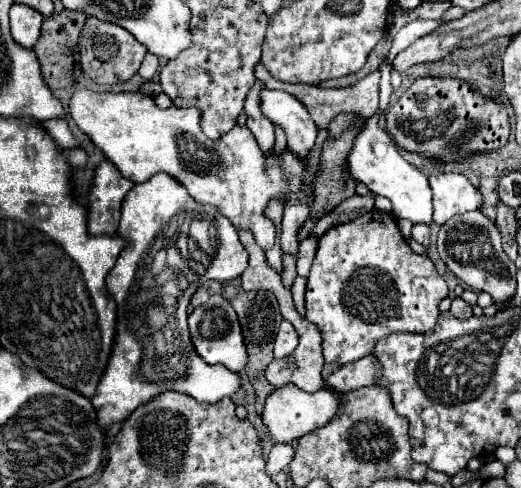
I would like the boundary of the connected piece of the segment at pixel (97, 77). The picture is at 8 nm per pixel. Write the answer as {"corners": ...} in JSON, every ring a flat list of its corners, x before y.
{"corners":[[92,16,86,20,82,28,78,40,78,52,80,52,80,64,84,74,88,74,96,84,120,84,130,80,138,72,148,50,128,30,116,24,108,24,104,20,96,20]]}

